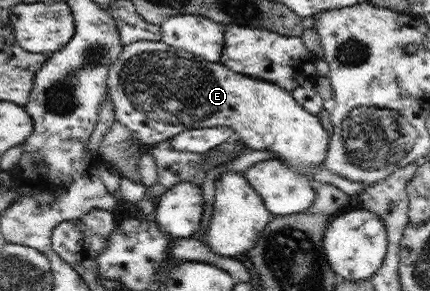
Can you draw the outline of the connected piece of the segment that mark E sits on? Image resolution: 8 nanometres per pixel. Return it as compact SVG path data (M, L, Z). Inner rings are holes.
M136 40L131 44L126 44L123 48L123 52L121 52L121 56L119 56L116 62L111 65L111 68L109 68L106 83L108 84L109 96L113 100L115 118L117 121L122 122L131 131L132 137L135 140L135 142L133 142L134 146L147 144L147 146L151 147L159 142L163 142L164 140L177 136L180 132L185 132L191 129L211 128L216 126L229 127L234 130L234 136L239 138L246 147L252 148L253 150L268 150L269 152L272 152L274 156L278 156L278 158L287 164L289 168L292 168L295 172L298 172L303 176L307 176L311 179L313 184L317 185L312 177L312 168L315 168L318 164L324 163L332 134L329 134L329 132L323 128L319 121L319 116L307 112L305 108L303 108L293 98L293 95L290 95L289 92L283 90L283 88L278 86L278 84L273 84L272 82L267 82L266 80L261 80L259 78L249 76L248 74L233 72L228 66L225 66L218 61L210 61L202 59L200 55L181 52L178 49L171 47L169 44L165 44L162 40Z

